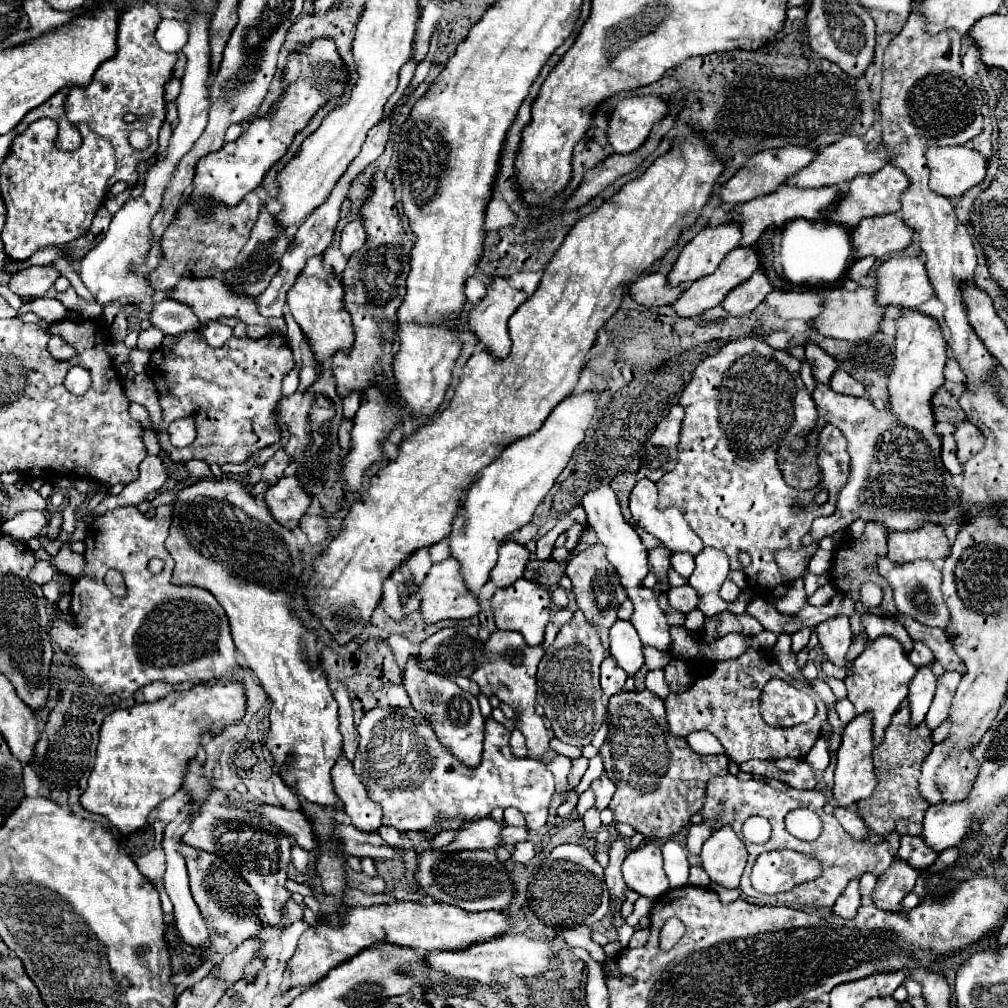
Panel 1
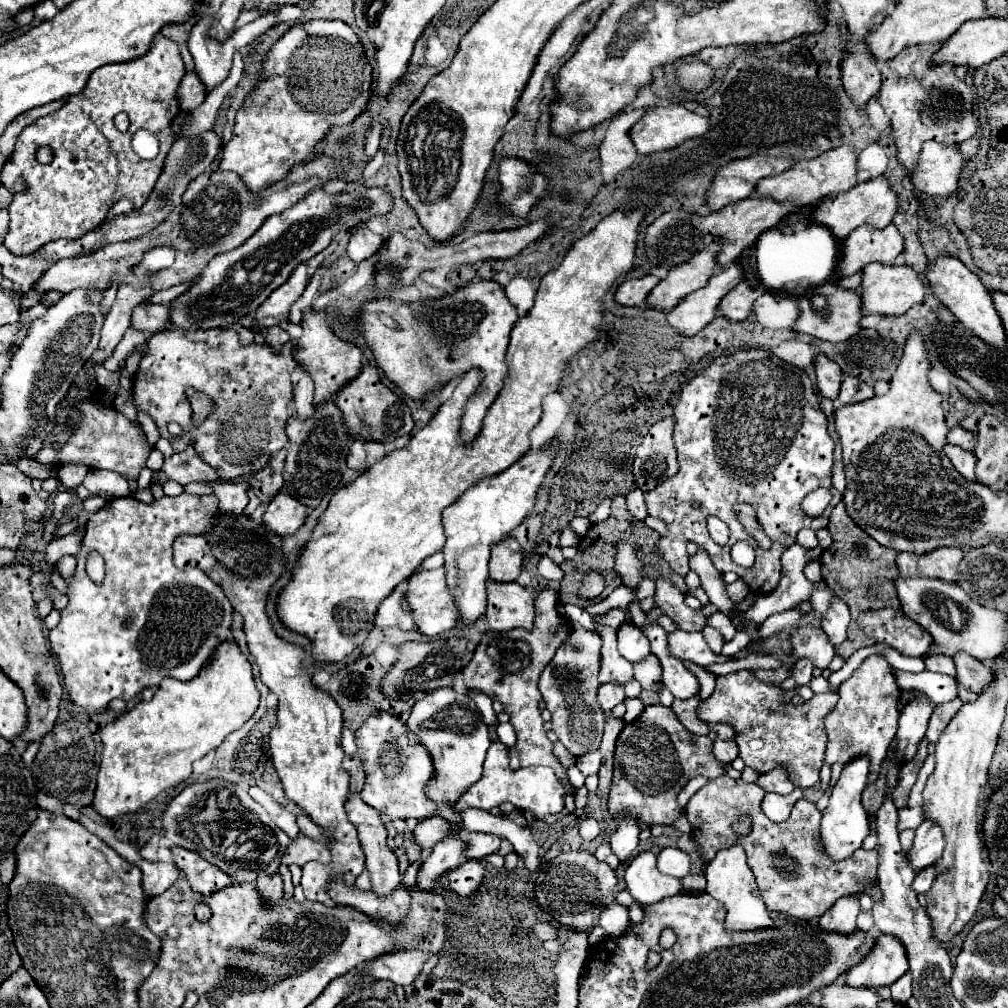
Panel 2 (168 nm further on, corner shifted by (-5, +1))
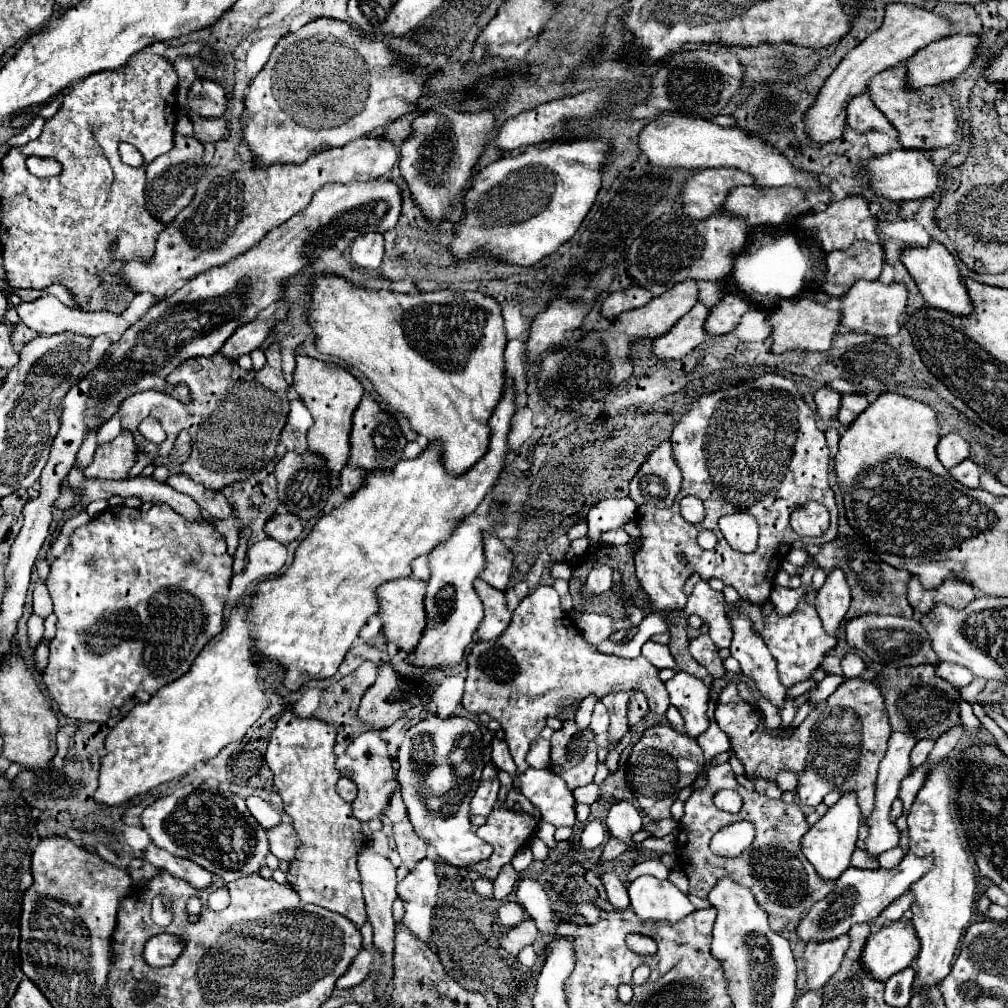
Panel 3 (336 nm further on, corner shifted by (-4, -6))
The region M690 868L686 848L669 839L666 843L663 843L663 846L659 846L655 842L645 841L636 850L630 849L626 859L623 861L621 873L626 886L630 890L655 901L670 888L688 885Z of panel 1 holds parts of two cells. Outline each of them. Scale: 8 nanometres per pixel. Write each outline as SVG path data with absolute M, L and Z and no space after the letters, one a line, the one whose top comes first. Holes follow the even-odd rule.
M669 839L661 846L663 855L663 869L666 873L671 888L685 887L688 885L689 869L687 850L678 842Z
M645 841L636 850L630 849L621 873L630 890L652 901L671 888L663 869L661 846L655 842Z

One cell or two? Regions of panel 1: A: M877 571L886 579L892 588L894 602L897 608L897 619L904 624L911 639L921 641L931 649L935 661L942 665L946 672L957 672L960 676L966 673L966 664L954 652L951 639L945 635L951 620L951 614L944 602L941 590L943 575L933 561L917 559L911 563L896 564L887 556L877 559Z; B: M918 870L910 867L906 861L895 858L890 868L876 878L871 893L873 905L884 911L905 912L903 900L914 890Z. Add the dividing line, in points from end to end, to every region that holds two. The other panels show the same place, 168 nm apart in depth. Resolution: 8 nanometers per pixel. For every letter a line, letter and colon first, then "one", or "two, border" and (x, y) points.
A: two, border (898, 615), (901, 613), (911, 616), (923, 624), (944, 630)
B: one

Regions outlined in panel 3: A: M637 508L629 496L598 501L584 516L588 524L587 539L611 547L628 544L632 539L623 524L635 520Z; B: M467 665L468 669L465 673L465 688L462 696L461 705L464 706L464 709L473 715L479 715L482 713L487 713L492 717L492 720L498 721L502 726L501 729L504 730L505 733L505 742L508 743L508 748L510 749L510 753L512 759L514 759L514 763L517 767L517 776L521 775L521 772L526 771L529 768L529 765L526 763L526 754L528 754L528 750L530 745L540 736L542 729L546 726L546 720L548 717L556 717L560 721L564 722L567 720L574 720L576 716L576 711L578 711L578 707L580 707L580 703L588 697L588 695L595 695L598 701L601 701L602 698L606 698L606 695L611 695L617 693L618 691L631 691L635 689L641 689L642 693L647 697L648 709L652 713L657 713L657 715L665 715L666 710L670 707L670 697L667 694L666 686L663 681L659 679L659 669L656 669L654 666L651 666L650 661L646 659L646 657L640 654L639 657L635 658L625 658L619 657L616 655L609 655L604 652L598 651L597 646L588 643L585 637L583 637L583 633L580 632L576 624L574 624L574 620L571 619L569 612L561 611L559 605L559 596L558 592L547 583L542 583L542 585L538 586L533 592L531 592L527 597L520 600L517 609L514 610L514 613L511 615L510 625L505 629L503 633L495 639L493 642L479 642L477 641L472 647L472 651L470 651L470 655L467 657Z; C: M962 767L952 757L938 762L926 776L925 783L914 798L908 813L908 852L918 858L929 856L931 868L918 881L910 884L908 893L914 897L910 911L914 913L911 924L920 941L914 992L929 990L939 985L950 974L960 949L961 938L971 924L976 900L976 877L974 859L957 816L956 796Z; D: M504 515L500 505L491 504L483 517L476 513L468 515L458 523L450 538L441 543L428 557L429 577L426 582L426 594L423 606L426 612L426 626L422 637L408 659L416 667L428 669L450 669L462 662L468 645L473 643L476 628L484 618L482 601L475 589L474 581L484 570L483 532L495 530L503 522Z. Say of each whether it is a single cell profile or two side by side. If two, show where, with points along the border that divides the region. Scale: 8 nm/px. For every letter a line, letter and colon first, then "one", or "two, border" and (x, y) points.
A: two, border (622, 527), (602, 532), (599, 535), (598, 542)
B: one
C: one
D: one

